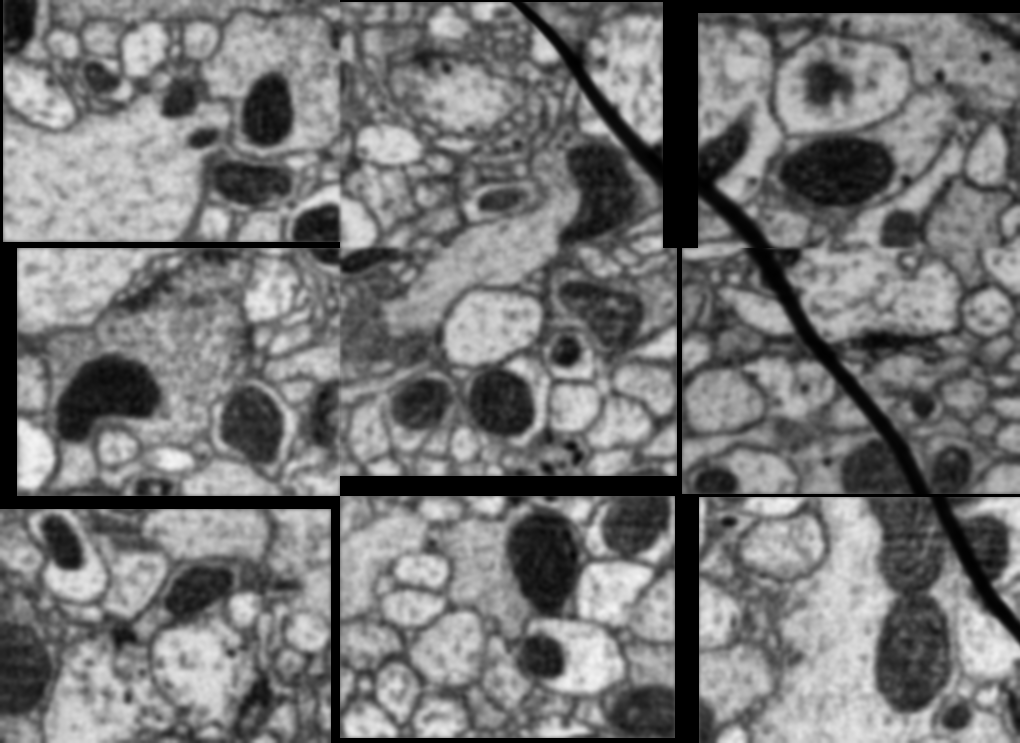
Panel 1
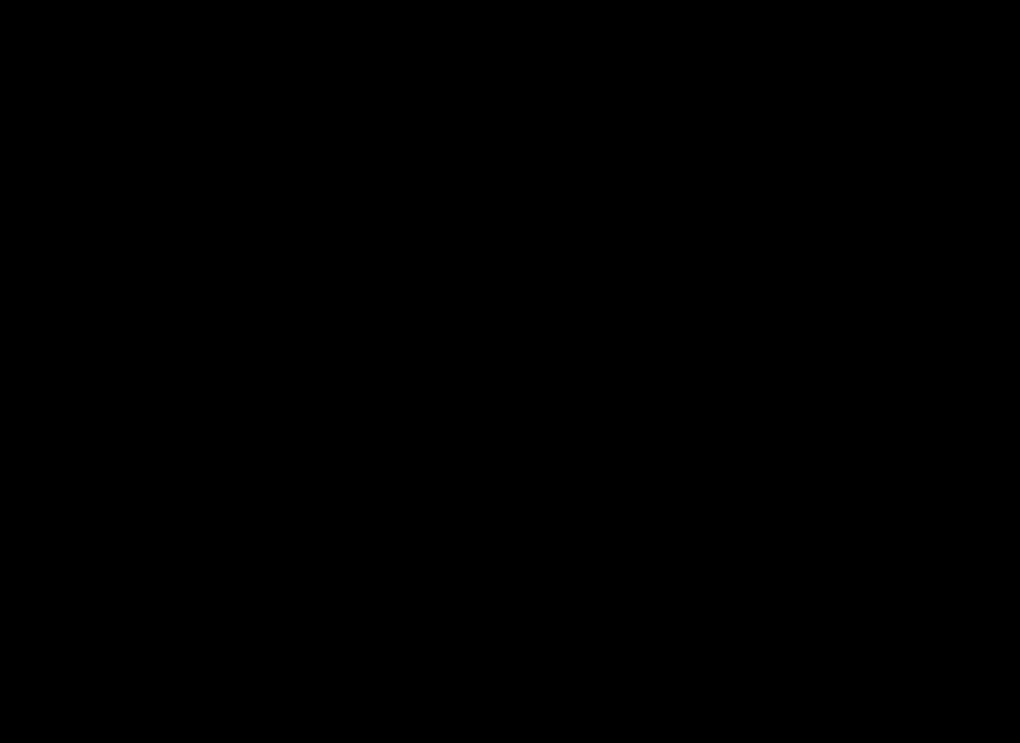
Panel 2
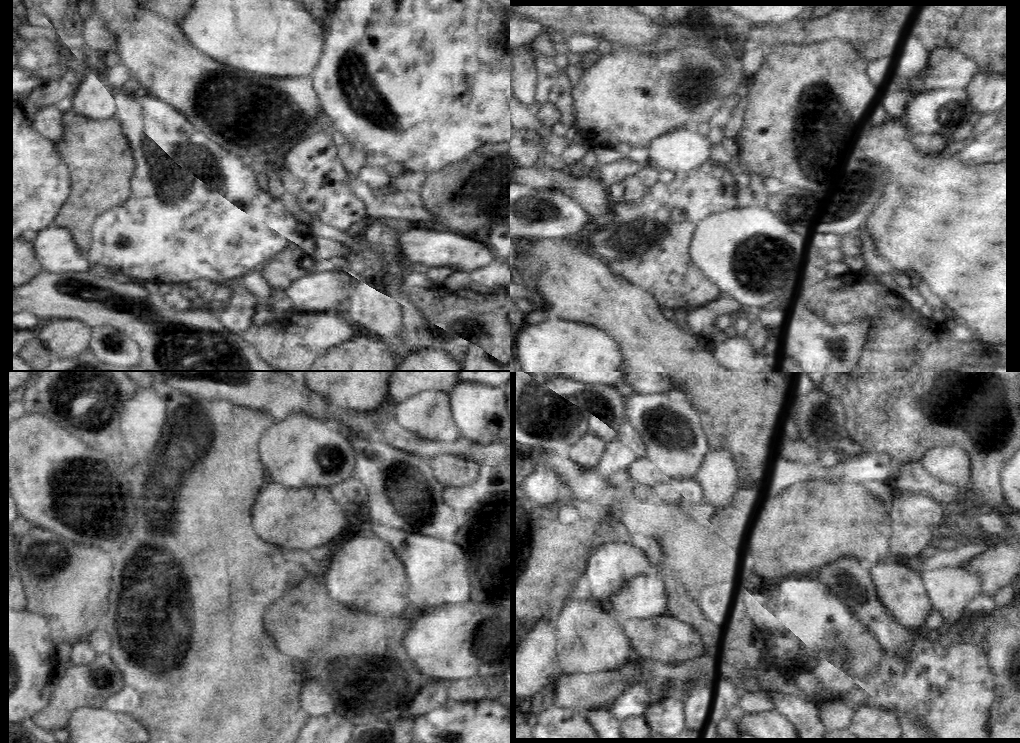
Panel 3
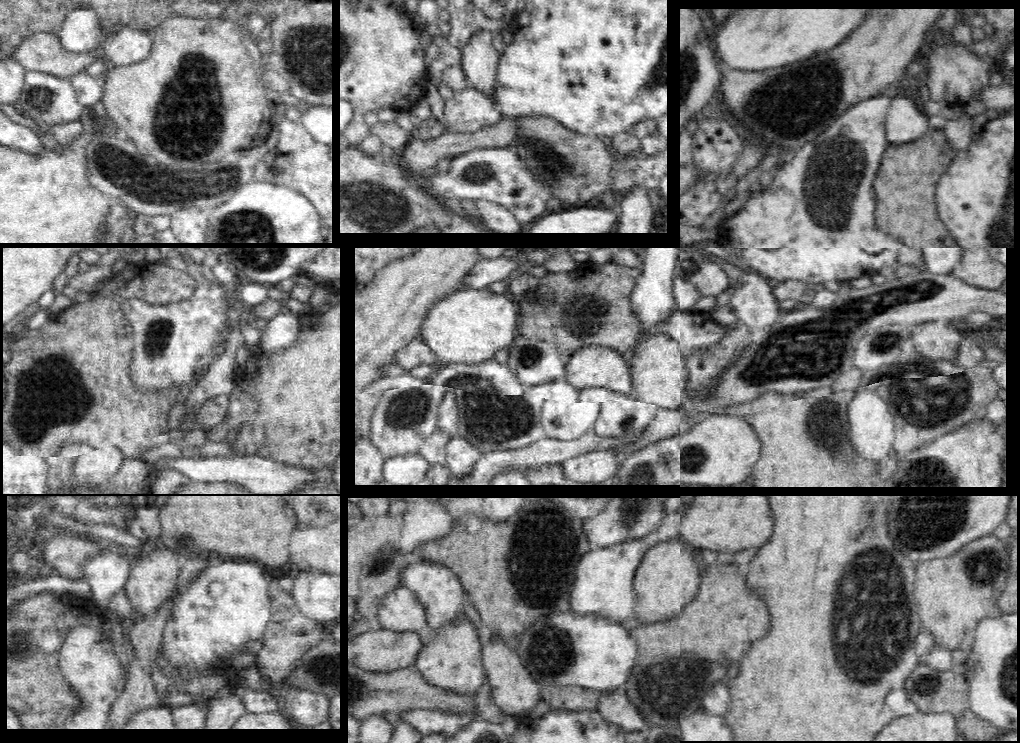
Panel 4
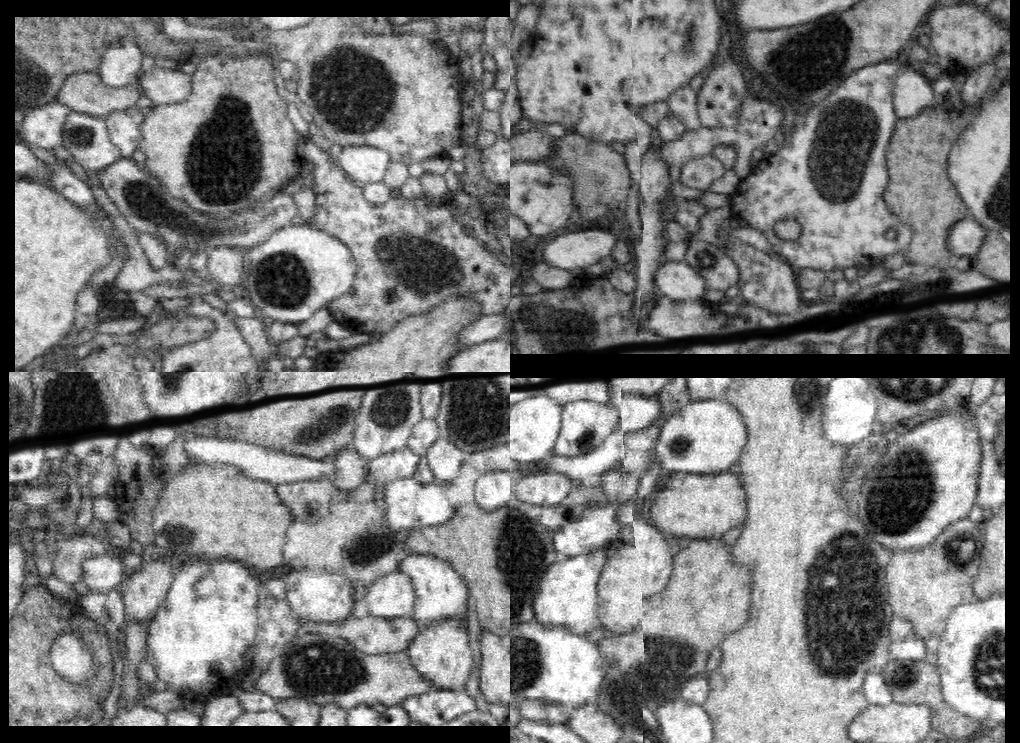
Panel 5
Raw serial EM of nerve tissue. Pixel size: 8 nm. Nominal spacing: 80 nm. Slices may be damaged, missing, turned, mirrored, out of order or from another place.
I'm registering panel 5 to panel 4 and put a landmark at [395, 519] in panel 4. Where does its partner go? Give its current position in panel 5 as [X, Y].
[384, 506]

